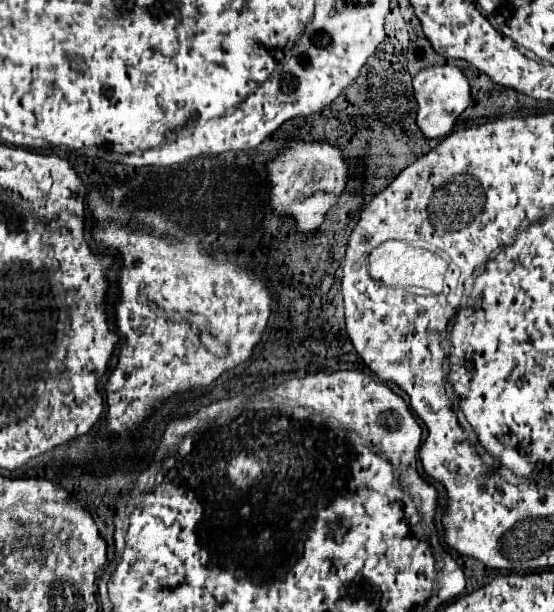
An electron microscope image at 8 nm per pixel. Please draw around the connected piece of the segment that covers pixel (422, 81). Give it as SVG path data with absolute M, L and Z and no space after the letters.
M445 64L445 66L431 66L421 70L415 78L413 78L413 90L415 90L415 98L419 102L419 112L417 112L417 124L421 128L421 132L429 138L429 140L441 140L445 138L453 126L457 116L469 106L471 102L471 94L469 94L469 82L465 78L465 74L453 66L453 64Z

